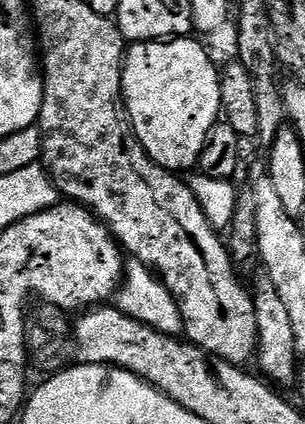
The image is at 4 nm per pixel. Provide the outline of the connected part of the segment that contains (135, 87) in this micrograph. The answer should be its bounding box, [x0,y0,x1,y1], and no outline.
[123,38,223,174]

